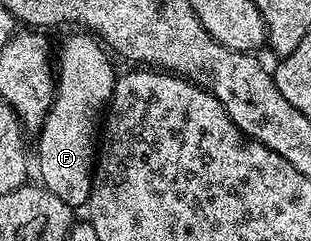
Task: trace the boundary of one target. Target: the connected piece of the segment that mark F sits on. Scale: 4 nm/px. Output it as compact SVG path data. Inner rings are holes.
M82 31L75 33L78 34L68 38L58 53L58 77L56 76L54 103L50 106L50 113L46 116L46 122L42 125L38 135L40 136L38 139L38 173L42 176L40 178L41 184L49 193L64 199L64 203L68 203L71 207L85 206L89 202L96 164L96 129L94 133L94 124L97 121L99 124L100 114L113 98L116 84L116 72L114 73L114 65L110 62L109 57L111 54L93 36Z

